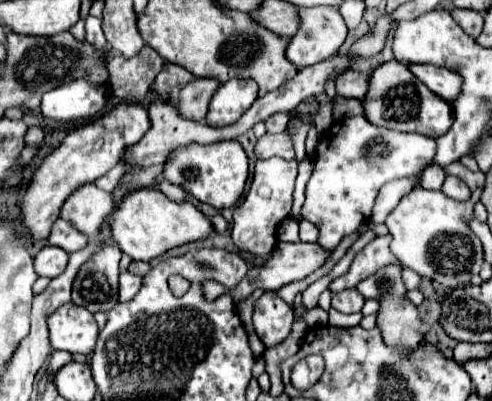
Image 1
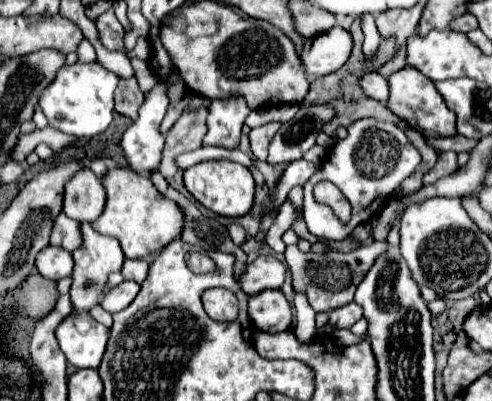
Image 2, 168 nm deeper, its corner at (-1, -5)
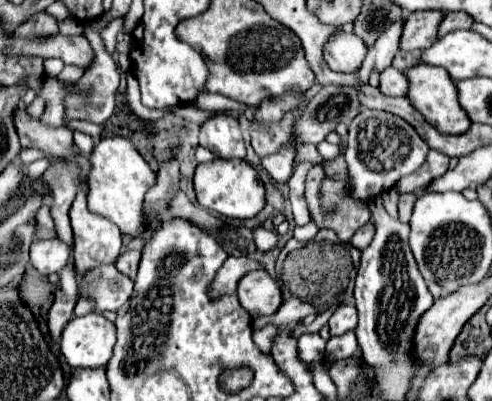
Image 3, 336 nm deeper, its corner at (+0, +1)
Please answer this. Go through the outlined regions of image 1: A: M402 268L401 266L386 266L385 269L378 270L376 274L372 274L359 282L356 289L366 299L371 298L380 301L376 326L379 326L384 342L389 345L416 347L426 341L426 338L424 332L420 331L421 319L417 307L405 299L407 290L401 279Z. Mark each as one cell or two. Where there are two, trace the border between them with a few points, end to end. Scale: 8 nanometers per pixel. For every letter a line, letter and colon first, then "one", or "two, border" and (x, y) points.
A: one

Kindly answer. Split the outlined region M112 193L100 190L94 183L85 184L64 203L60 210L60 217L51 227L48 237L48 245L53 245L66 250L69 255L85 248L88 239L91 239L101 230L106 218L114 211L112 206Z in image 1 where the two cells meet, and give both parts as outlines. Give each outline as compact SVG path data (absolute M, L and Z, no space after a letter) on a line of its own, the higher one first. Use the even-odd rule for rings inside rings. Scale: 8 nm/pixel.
M88 183L67 198L60 210L60 217L70 222L81 235L91 239L114 211L112 204L111 192L100 190L94 183Z
M61 217L52 224L48 245L66 250L71 255L71 253L85 248L87 242L88 239L85 235L81 235L81 232L74 229L70 222L61 219Z

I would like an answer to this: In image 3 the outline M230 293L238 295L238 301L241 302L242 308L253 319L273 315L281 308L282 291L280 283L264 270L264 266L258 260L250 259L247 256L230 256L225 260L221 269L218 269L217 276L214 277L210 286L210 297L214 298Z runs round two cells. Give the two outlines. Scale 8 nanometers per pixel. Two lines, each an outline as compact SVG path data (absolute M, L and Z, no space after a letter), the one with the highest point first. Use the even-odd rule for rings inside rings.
M230 256L225 260L221 269L218 269L210 286L210 297L224 296L236 293L238 282L250 271L264 270L264 266L255 259L247 256Z
M265 270L246 273L238 282L236 294L242 308L253 319L273 315L281 308L280 283Z

